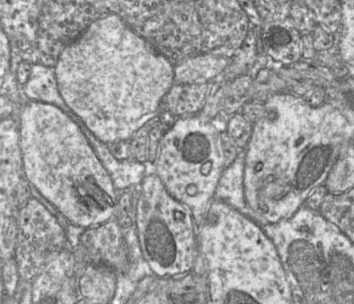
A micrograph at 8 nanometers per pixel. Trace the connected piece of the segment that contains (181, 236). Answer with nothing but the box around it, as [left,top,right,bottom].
[136,172,198,277]

